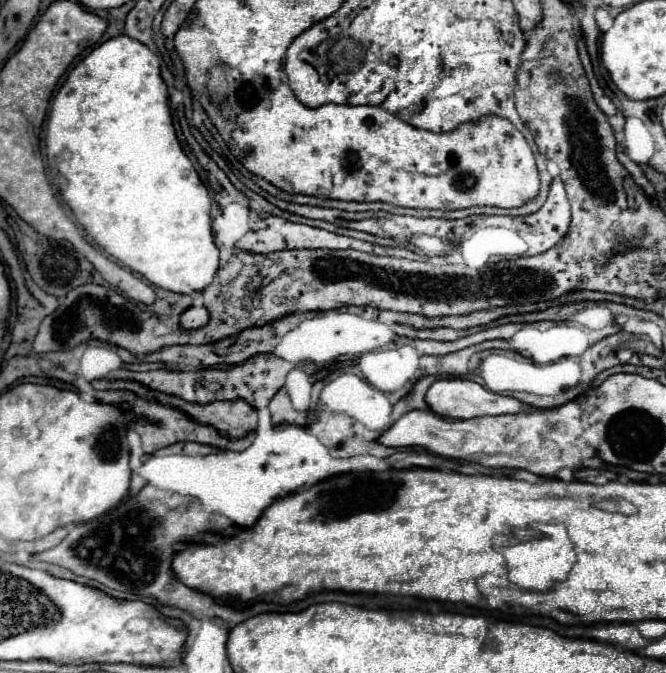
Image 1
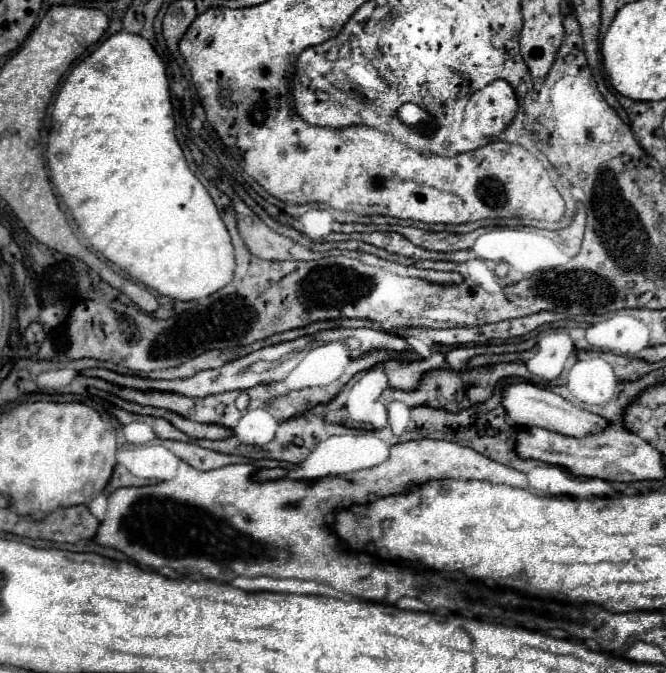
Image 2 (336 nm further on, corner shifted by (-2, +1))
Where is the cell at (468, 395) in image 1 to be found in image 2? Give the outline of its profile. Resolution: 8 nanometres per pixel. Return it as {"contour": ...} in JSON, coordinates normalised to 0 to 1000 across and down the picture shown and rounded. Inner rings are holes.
{"contour":[[[782,568],[782,571],[770,571],[764,577],[758,577],[755,582],[755,606],[761,612],[761,618],[767,621],[770,630],[776,633],[809,633],[809,636],[818,636],[818,639],[827,639],[827,642],[836,642],[836,645],[848,645],[848,648],[860,648],[860,651],[875,651],[875,648],[884,648],[884,645],[896,645],[896,642],[905,642],[914,627],[890,612],[881,612],[878,606],[869,606],[869,603],[860,603],[857,597],[851,597],[848,591],[842,591],[839,585],[821,579],[821,577],[809,577],[803,571],[791,571],[791,568]]]}

